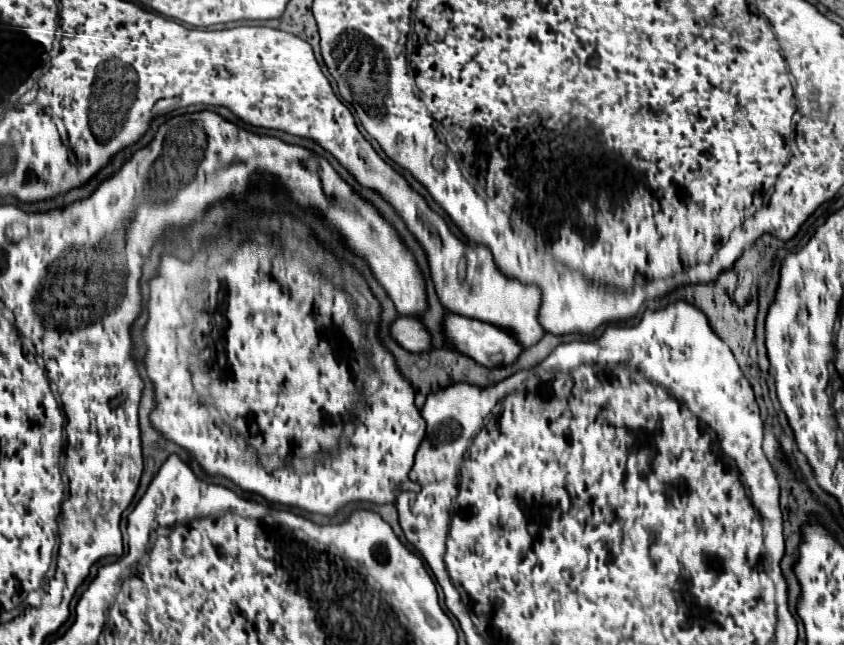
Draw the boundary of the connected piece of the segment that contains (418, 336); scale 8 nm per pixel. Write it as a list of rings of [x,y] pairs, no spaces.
[[[399,316],[391,326],[393,338],[411,352],[425,352],[431,348],[433,338],[427,326],[415,316]]]

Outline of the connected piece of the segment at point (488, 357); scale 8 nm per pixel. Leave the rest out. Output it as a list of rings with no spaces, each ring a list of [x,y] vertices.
[[[449,314],[445,318],[445,330],[447,330],[447,338],[449,338],[451,348],[457,348],[459,352],[471,356],[475,362],[479,362],[483,366],[509,366],[525,350],[513,332],[503,330],[499,326],[493,326],[493,324],[487,324],[487,322],[465,318],[459,314]]]

